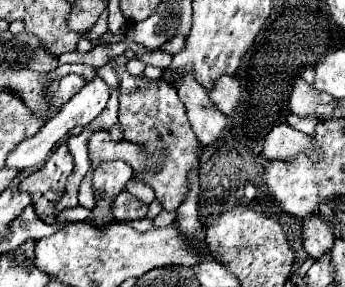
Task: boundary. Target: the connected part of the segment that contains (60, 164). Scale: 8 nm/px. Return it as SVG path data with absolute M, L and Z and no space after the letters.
M59 145L47 159L47 163L25 177L19 183L19 191L31 195L31 205L37 219L45 223L55 223L55 203L63 197L65 181L73 171L73 155L69 147Z

